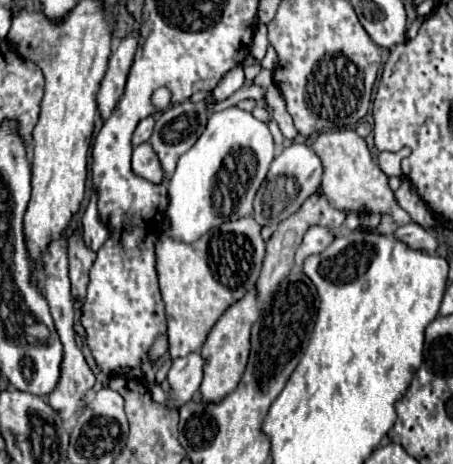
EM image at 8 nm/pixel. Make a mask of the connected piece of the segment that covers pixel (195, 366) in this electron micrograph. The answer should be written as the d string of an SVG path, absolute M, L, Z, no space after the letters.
M190 353L186 357L174 359L166 379L170 383L170 397L166 407L180 409L198 393L202 381L202 357L198 353Z

